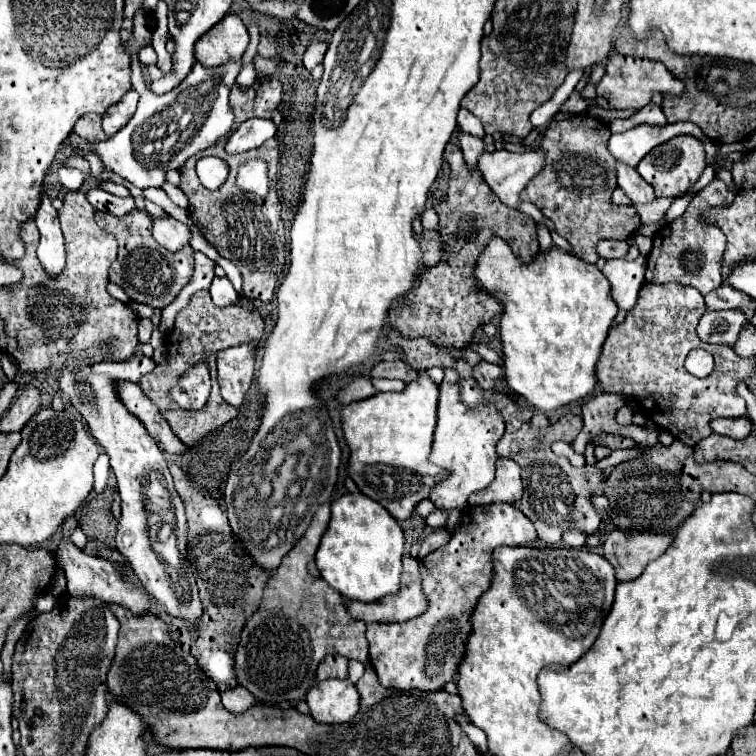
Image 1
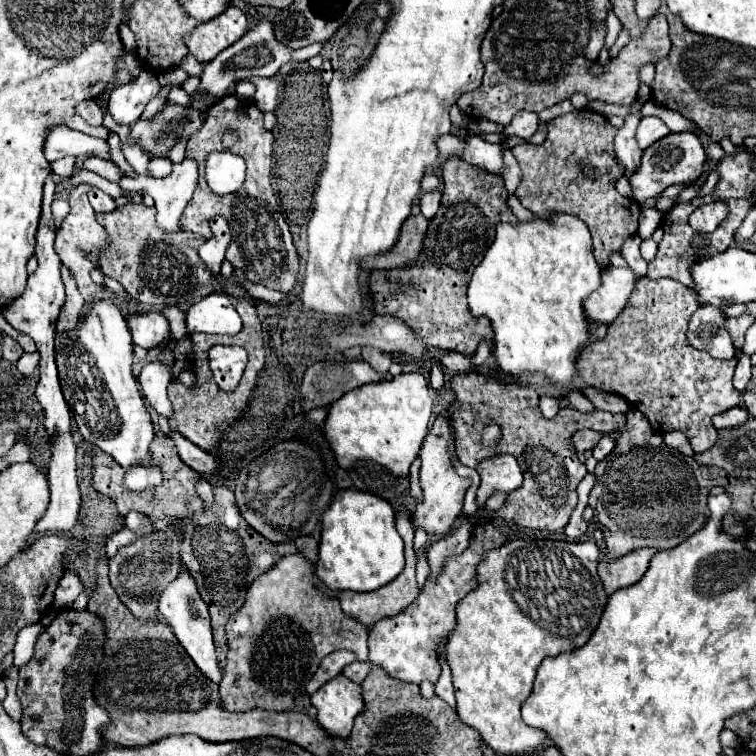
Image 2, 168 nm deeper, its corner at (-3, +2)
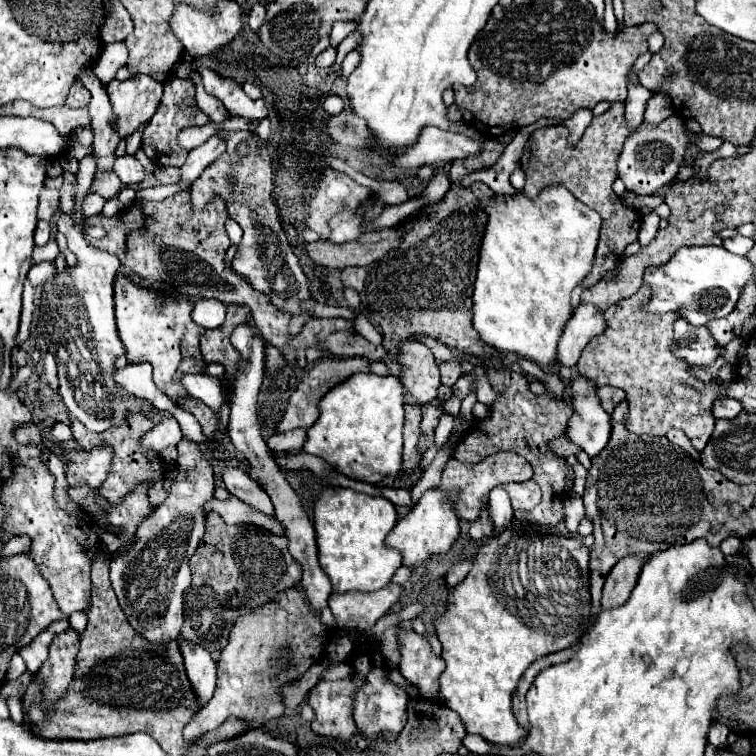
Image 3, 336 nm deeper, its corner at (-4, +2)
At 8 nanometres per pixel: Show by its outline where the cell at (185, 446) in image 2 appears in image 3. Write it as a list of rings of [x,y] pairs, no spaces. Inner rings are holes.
[[[223,467],[223,483],[227,487],[227,491],[231,491],[231,495],[239,497],[243,503],[255,507],[257,511],[265,513],[265,515],[273,515],[273,503],[269,499],[269,495],[263,491],[263,487],[259,487],[247,473],[243,473],[237,467]]]

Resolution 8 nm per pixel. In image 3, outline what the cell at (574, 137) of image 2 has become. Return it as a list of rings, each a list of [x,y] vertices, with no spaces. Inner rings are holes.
[[[613,103],[611,109],[599,117],[591,119],[591,125],[585,129],[581,141],[573,147],[569,147],[569,129],[565,125],[551,125],[551,127],[541,127],[531,133],[525,151],[521,155],[521,169],[527,175],[527,183],[523,187],[523,195],[533,199],[539,195],[543,189],[553,187],[553,185],[563,185],[569,189],[579,201],[583,201],[587,207],[595,209],[601,219],[601,237],[595,253],[595,265],[591,275],[579,283],[579,287],[573,291],[573,307],[577,307],[579,295],[585,291],[585,287],[593,287],[597,279],[601,279],[607,271],[611,271],[617,263],[617,259],[623,255],[623,249],[637,241],[639,233],[639,213],[631,207],[627,207],[613,191],[613,181],[619,177],[617,175],[617,159],[621,155],[621,147],[625,139],[629,137],[625,119],[623,119],[623,103]]]

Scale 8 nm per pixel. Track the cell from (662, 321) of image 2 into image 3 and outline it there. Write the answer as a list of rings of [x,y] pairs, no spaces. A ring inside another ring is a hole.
[[[641,287],[633,297],[605,311],[607,329],[583,349],[577,371],[595,385],[619,387],[627,393],[629,429],[637,435],[665,435],[669,429],[681,429],[701,451],[714,431],[713,403],[725,395],[725,383],[719,377],[701,381],[693,375],[693,365],[673,355],[673,323],[679,315],[649,315],[643,305],[649,301],[649,287]]]

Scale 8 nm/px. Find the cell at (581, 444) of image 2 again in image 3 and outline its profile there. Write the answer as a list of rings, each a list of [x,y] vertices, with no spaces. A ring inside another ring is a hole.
[[[561,435],[561,437],[553,439],[553,441],[549,441],[549,447],[551,447],[551,451],[555,451],[563,459],[567,459],[569,455],[577,455],[581,451],[581,447],[573,445],[567,435]]]

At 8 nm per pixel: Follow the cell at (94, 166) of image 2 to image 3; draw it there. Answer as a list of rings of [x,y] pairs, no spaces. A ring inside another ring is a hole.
[[[133,155],[117,157],[113,171],[121,179],[121,185],[139,185],[147,177],[145,167]]]

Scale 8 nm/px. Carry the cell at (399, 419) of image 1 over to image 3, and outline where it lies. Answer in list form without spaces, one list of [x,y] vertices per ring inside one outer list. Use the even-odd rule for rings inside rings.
[[[375,373],[353,375],[343,387],[329,391],[321,399],[321,417],[307,431],[303,451],[325,459],[343,475],[365,481],[381,483],[387,475],[397,477],[403,463],[403,423],[405,423],[405,387],[399,377],[379,377]]]

